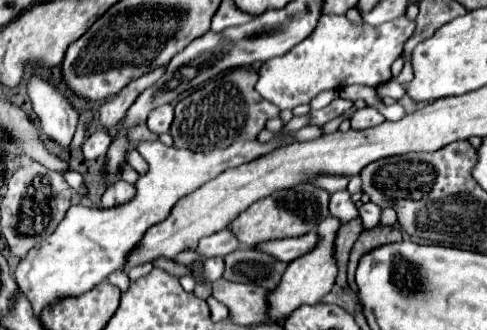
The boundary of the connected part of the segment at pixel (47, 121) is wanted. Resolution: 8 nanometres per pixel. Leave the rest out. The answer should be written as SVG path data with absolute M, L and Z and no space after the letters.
M32 74L26 80L26 88L32 108L40 118L42 132L60 146L70 146L78 124L78 110L72 106L64 90L40 74Z

